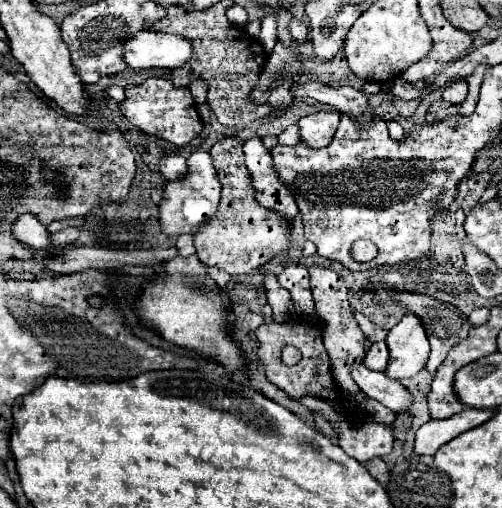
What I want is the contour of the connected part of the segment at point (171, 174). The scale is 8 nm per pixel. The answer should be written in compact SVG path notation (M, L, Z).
M168 155L168 157L162 157L162 161L160 161L160 173L168 181L176 181L176 179L184 177L186 169L188 169L186 159L182 155Z

